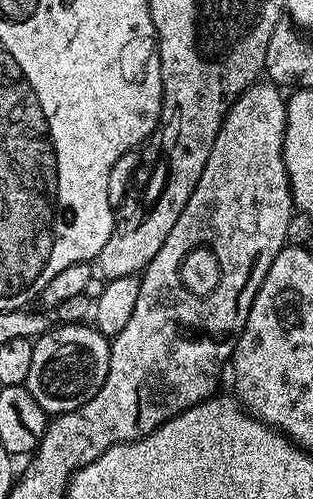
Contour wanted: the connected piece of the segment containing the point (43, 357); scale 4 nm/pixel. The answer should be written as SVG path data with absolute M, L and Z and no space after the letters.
M57 325L35 339L31 353L31 373L24 386L50 416L79 409L107 381L110 340L92 325Z

